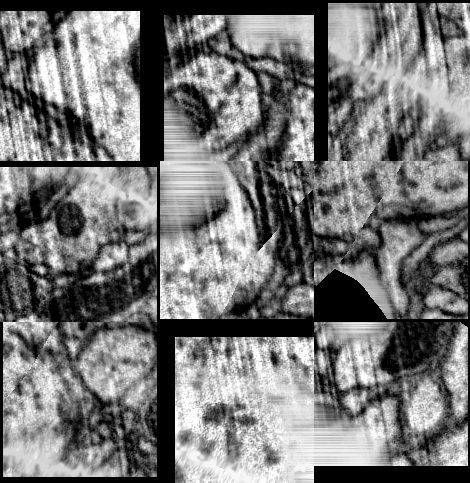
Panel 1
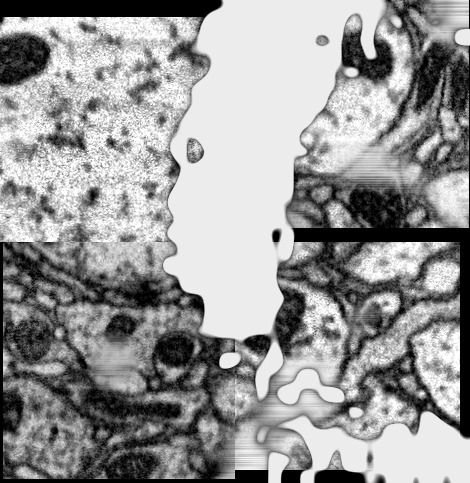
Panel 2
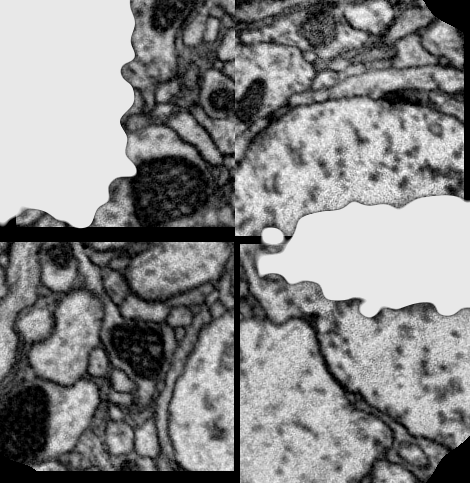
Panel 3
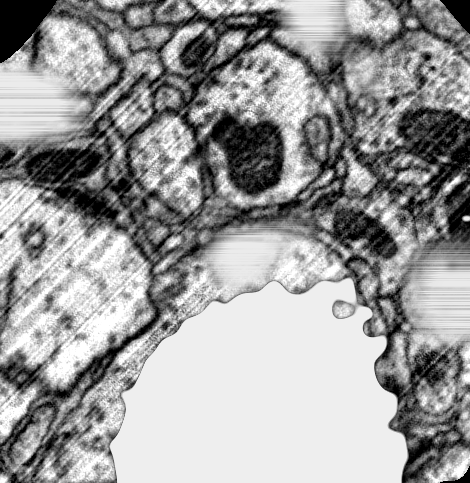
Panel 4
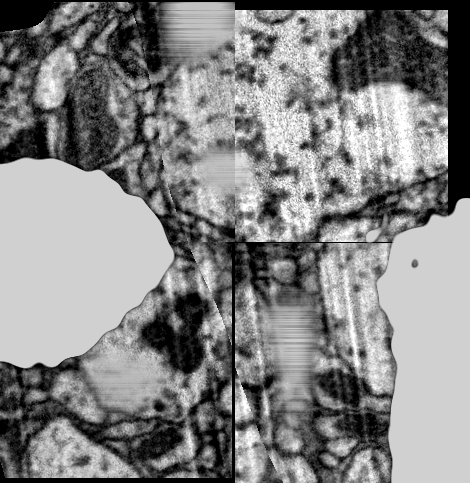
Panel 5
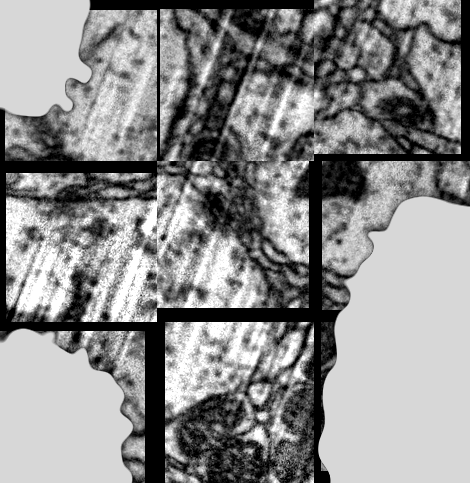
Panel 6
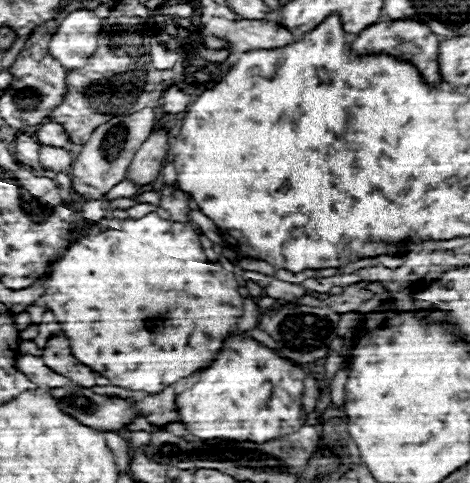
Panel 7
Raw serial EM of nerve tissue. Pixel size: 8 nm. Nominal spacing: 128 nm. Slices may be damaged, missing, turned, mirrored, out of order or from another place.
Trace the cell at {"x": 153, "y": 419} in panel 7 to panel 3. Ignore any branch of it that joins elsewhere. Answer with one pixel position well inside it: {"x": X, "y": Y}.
{"x": 116, "y": 287}

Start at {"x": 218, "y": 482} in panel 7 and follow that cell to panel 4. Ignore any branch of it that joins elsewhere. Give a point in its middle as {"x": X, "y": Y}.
{"x": 128, "y": 117}

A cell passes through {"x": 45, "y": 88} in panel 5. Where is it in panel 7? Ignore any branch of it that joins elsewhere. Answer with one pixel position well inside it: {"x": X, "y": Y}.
{"x": 78, "y": 37}

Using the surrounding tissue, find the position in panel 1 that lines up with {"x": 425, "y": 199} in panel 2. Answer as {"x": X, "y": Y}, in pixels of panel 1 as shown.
{"x": 354, "y": 375}

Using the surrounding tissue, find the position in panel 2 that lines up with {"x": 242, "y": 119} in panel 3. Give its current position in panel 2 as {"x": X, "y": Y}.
{"x": 153, "y": 319}

